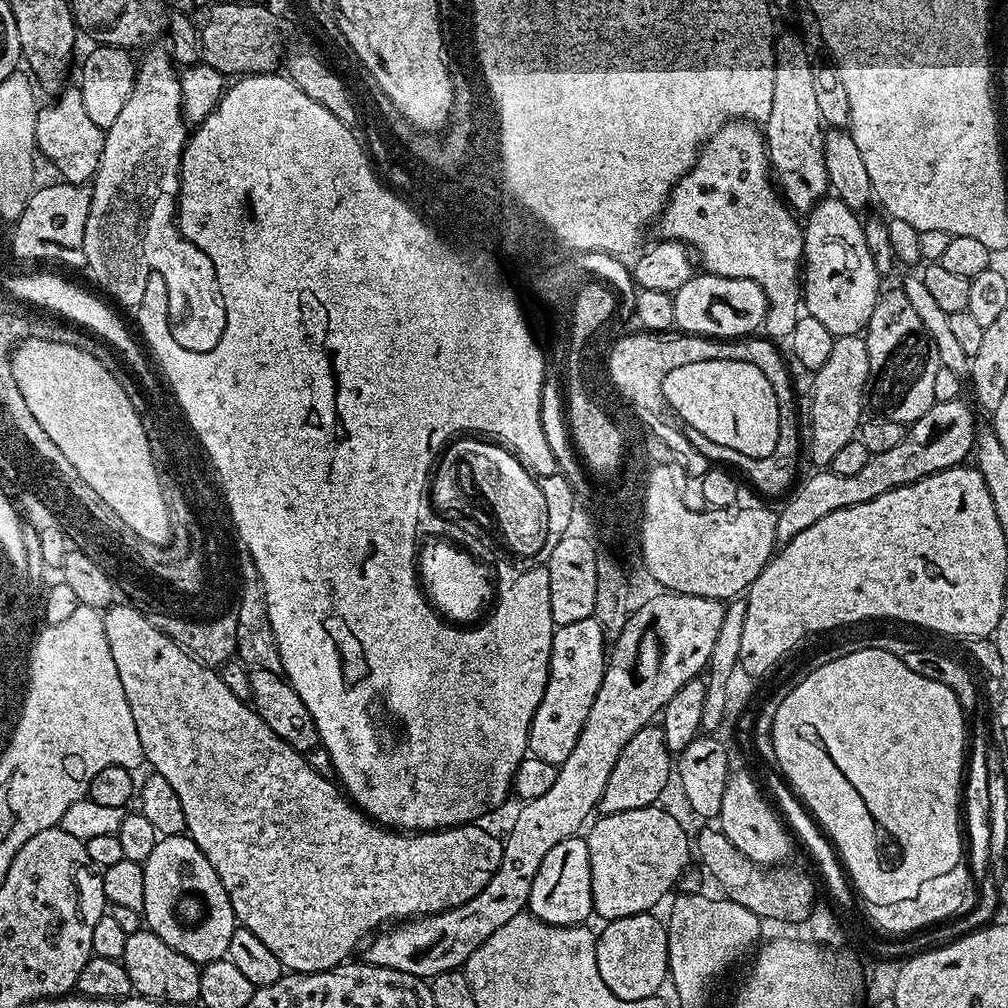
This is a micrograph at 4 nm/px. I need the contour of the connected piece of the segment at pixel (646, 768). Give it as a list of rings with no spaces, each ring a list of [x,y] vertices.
[[[655,723],[646,725],[626,742],[622,754],[618,754],[618,762],[614,762],[614,770],[610,770],[610,782],[606,782],[606,790],[600,799],[599,811],[607,814],[653,807],[661,799],[673,771],[674,753],[667,748],[662,728]]]

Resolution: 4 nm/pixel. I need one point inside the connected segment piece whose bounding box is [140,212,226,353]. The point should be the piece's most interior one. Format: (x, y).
(197, 319)

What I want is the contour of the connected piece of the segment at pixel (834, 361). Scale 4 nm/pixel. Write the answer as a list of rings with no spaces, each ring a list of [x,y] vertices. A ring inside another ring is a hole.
[[[863,335],[838,336],[832,341],[830,358],[822,362],[820,368],[815,369],[812,380],[812,401],[808,404],[808,424],[806,420],[806,452],[812,455],[816,466],[830,466],[834,457],[840,452],[846,442],[857,439],[862,417],[866,412],[864,391],[866,390],[866,378],[870,374],[870,358],[866,354],[866,342]]]

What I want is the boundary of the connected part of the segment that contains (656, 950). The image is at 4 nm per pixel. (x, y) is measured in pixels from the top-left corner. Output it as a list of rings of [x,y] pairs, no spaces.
[[[643,912],[642,914],[630,914],[626,918],[618,918],[617,920],[609,920],[603,925],[604,929],[599,929],[596,937],[596,957],[598,958],[598,974],[602,974],[602,982],[606,982],[606,986],[610,986],[610,994],[618,994],[618,998],[626,998],[627,1000],[637,1000],[638,998],[650,998],[657,995],[661,990],[660,987],[666,984],[669,979],[668,956],[667,956],[667,930],[665,921],[656,917],[652,912]]]

